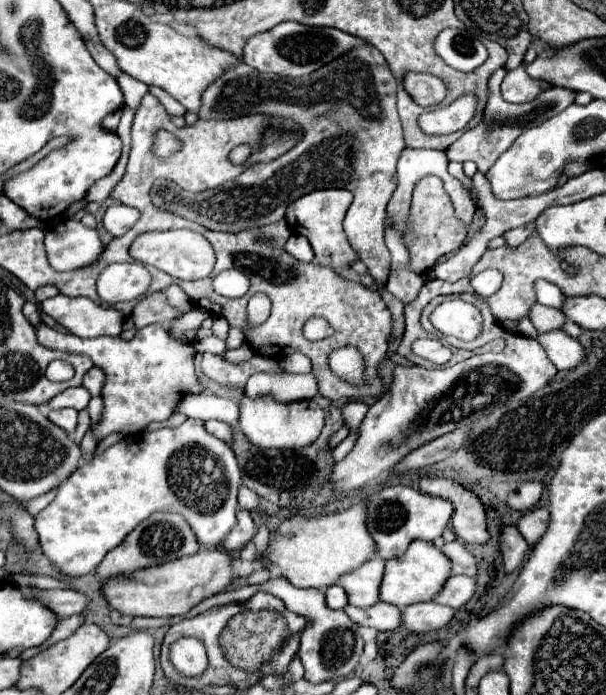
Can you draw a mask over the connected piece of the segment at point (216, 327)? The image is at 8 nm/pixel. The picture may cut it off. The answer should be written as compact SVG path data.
M216 315L214 318L216 319L213 319L213 334L222 340L226 340L230 328L227 320L220 315Z

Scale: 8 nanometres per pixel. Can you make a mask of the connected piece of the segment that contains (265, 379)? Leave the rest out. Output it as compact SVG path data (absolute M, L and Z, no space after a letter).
M281 373L281 375L253 375L245 385L245 395L249 399L271 397L277 403L293 403L311 399L317 395L317 379L309 375L295 375L295 373Z

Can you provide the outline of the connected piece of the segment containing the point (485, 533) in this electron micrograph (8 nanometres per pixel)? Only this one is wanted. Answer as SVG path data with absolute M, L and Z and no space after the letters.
M421 477L419 489L427 495L437 495L453 503L453 531L465 543L487 543L491 539L485 505L473 491L445 477Z

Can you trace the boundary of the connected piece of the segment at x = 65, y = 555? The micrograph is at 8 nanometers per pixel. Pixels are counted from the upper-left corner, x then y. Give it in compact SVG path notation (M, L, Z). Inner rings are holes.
M187 419L175 429L127 435L81 465L61 483L55 501L35 517L35 529L43 553L65 575L81 577L95 573L105 555L157 511L183 515L201 547L219 547L237 523L239 487L241 469L231 447L209 435L201 421ZM173 483L205 483L205 487L173 487Z

